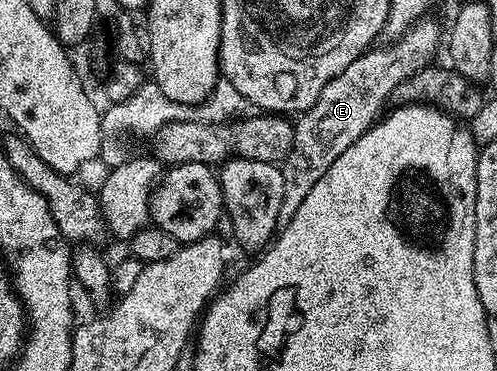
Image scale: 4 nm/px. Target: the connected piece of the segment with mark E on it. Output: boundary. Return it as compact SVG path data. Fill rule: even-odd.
M419 20L406 31L395 37L391 46L375 45L340 76L336 76L320 92L316 104L312 108L301 111L294 122L294 139L292 152L280 163L284 176L284 200L280 200L279 227L286 226L292 216L296 216L296 208L304 204L304 196L318 186L320 176L336 164L336 160L355 140L374 125L379 117L382 105L391 99L394 89L408 76L420 72L435 61L434 53L440 50L444 42L444 34L430 23L430 20Z

